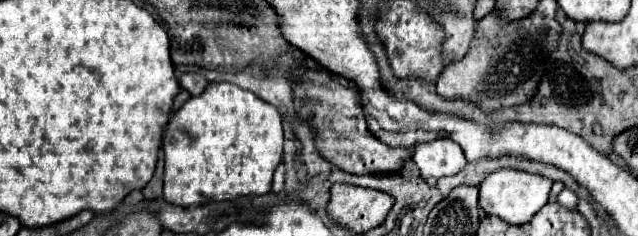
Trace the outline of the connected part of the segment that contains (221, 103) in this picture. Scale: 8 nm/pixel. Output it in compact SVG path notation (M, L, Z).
M209 83L201 95L191 97L189 101L183 103L183 107L179 111L173 113L171 123L167 125L165 135L163 135L163 151L165 151L165 177L163 177L165 189L163 189L163 197L171 205L187 207L187 205L201 205L201 203L207 203L207 201L227 201L227 199L235 199L235 197L241 197L241 195L263 195L263 193L271 191L273 171L279 165L281 155L283 155L281 115L279 115L279 111L273 105L265 103L263 99L253 95L251 91L245 91L245 89L241 89L241 87L233 85L233 83Z

